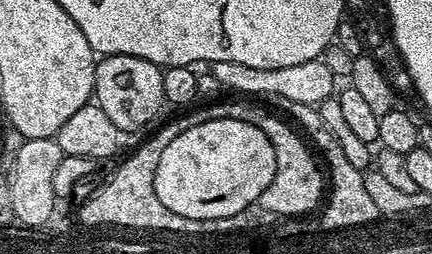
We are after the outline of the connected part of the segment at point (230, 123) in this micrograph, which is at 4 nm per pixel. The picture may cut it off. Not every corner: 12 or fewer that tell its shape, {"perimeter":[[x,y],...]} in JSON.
{"perimeter":[[252,123],[188,127],[156,163],[184,219],[236,215],[274,181]]}

